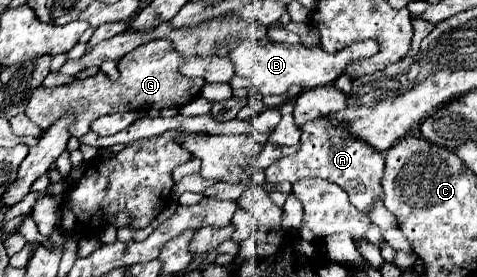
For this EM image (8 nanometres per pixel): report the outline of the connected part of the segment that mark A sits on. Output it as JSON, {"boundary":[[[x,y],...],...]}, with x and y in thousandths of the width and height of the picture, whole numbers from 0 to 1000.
{"boundary":[[[686,422],[656,430],[631,458],[631,538],[618,560],[593,567],[577,581],[568,603],[556,610],[556,639],[564,661],[585,661],[583,690],[589,697],[612,693],[612,664],[639,639],[673,639],[702,668],[711,668],[727,704],[732,726],[769,769],[778,805],[795,827],[832,819],[832,791],[811,762],[803,740],[803,690],[799,690],[799,639],[803,639],[803,560],[765,516],[736,502],[715,458],[698,458]]]}

